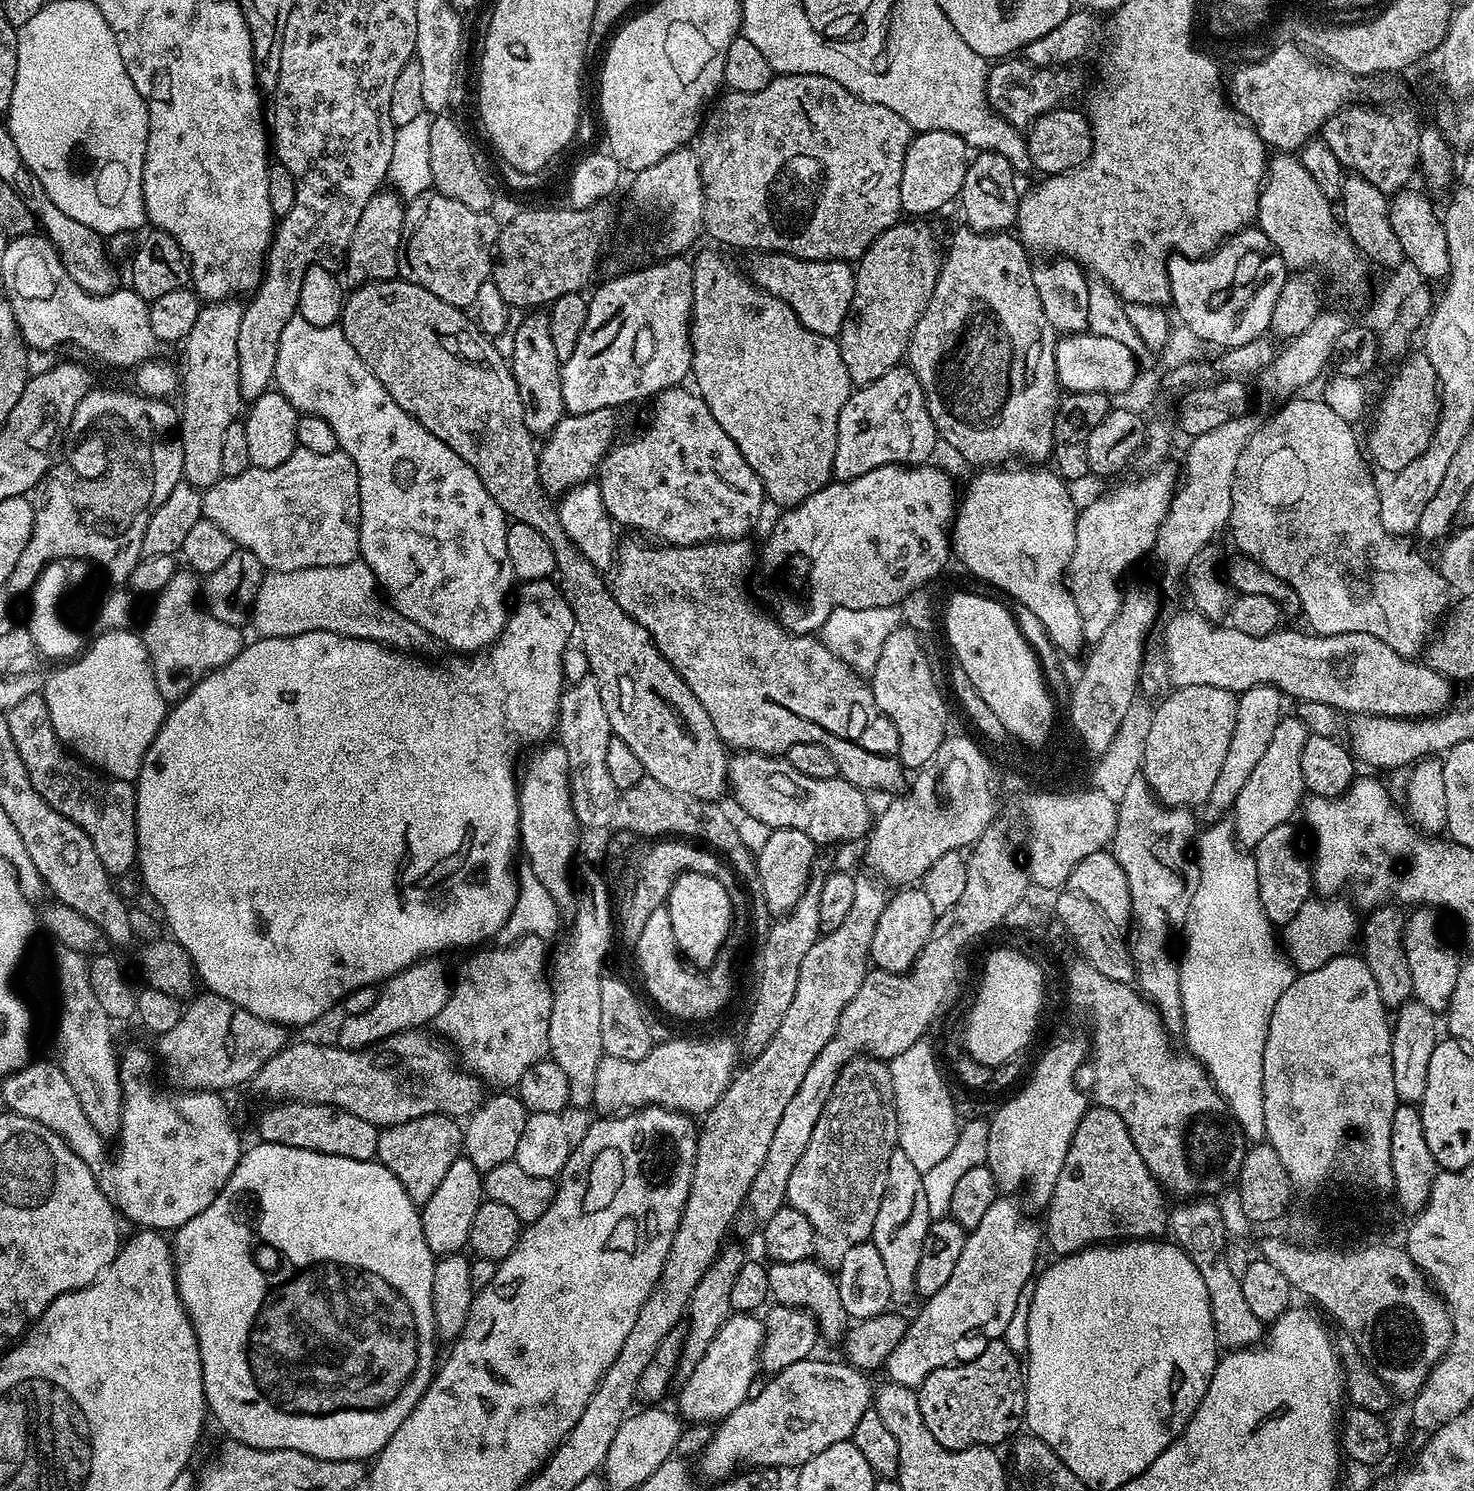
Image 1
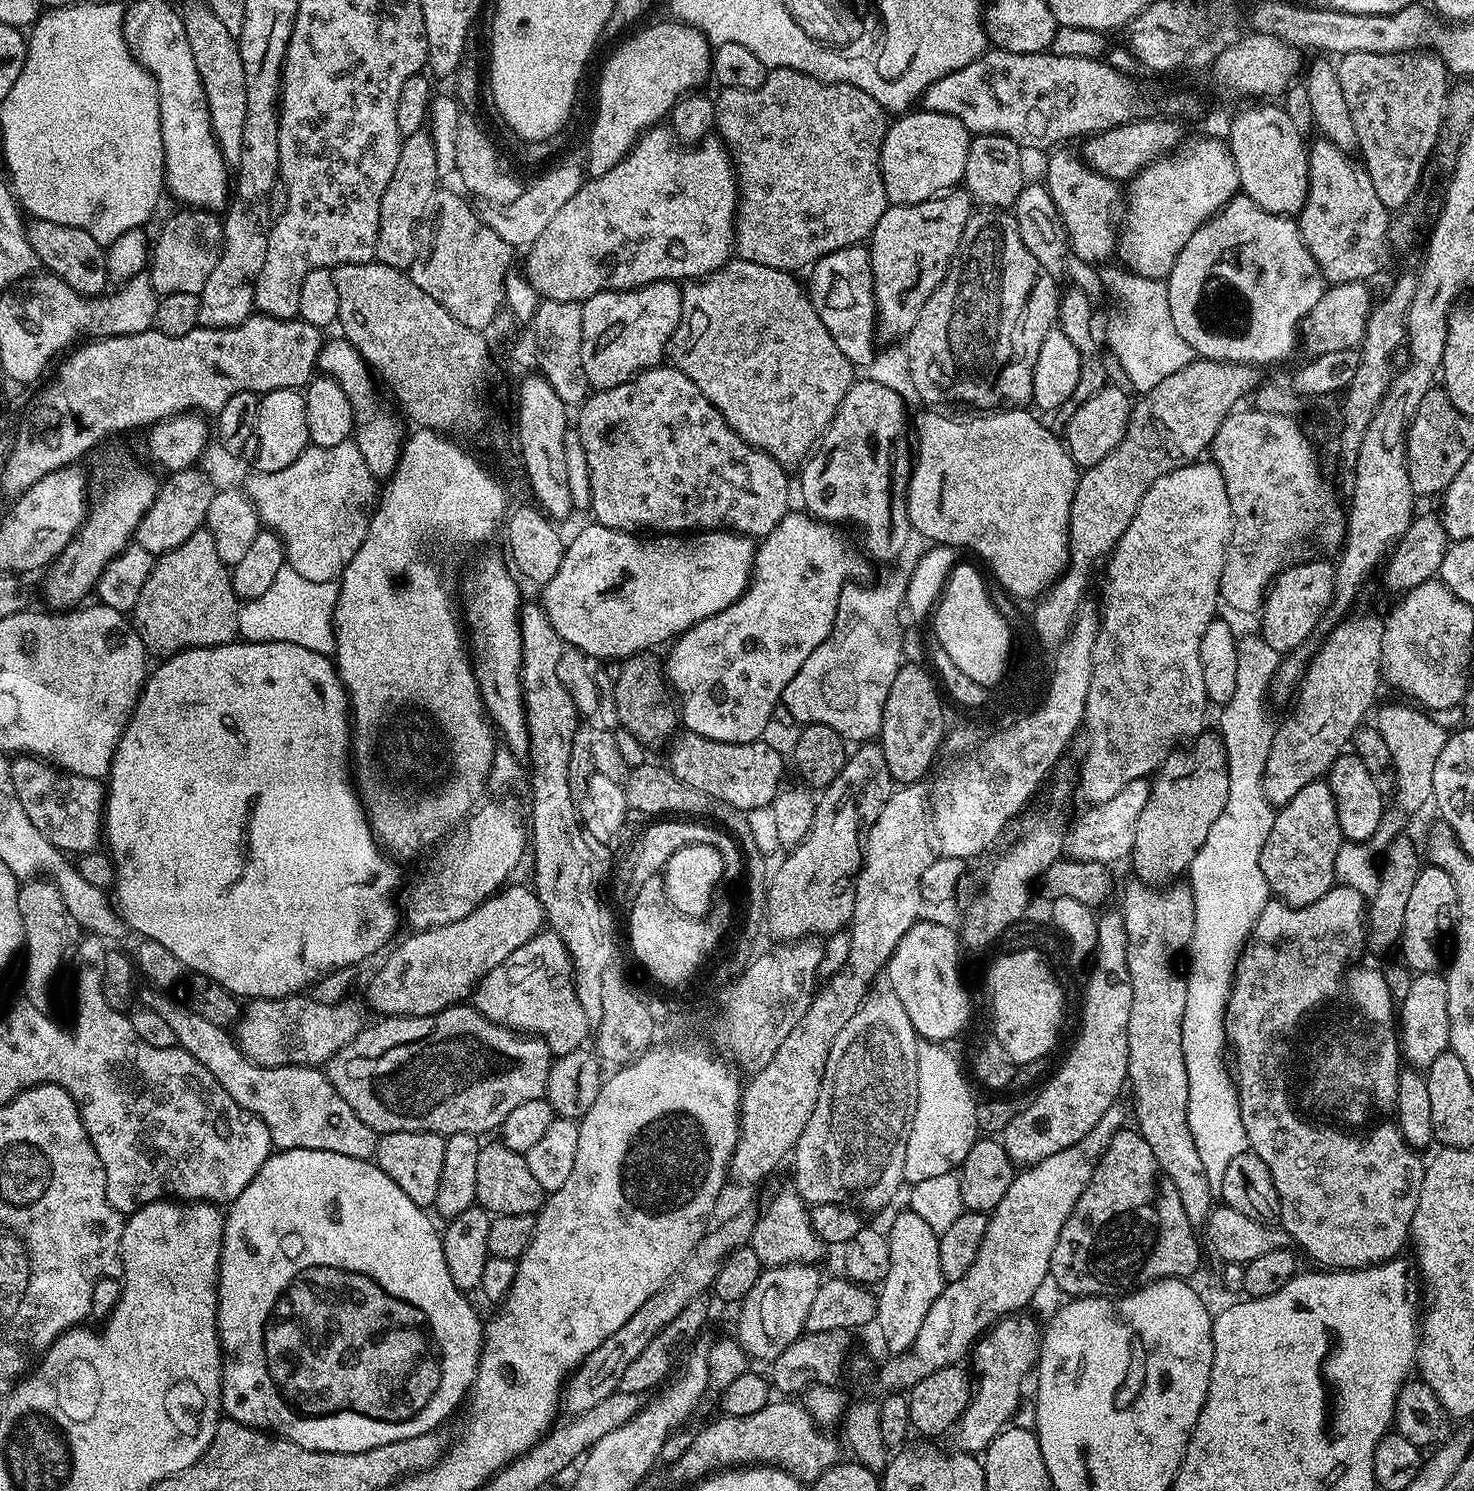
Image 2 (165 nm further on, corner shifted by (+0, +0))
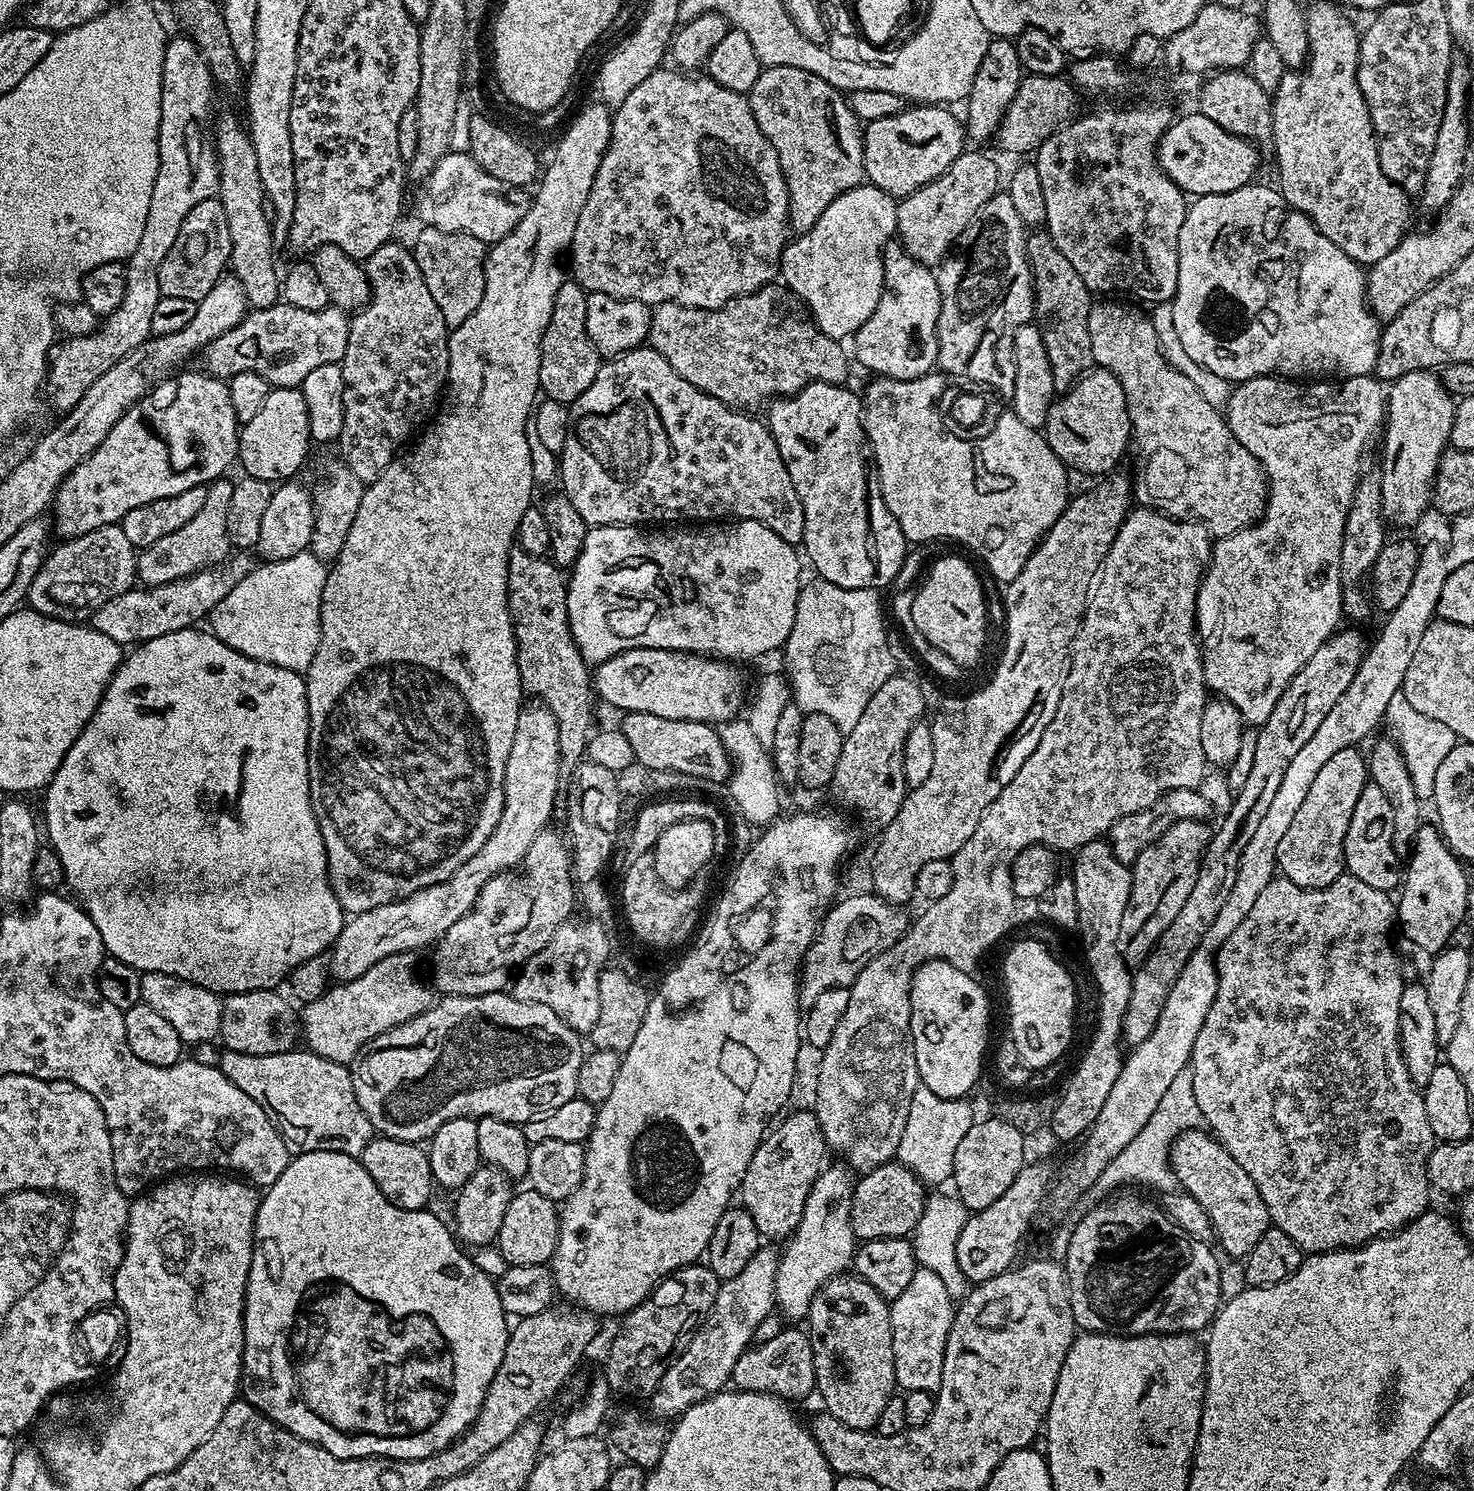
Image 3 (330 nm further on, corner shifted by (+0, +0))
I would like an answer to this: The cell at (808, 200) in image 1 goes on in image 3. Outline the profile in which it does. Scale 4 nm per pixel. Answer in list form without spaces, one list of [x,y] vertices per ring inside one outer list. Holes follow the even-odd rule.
[[[768,66],[761,71],[758,82],[746,93],[748,105],[758,122],[758,130],[774,146],[788,191],[788,222],[793,233],[810,230],[814,222],[846,190],[865,183],[864,130],[862,122],[848,105],[845,93],[830,82],[810,74],[810,70],[798,70],[798,66]]]

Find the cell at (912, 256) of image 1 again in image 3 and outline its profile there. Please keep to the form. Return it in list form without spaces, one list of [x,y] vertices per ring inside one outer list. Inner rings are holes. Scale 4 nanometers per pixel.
[[[965,150],[960,153],[958,158],[954,158],[954,162],[946,172],[943,172],[938,178],[934,178],[926,186],[914,190],[909,196],[903,197],[897,203],[896,236],[900,243],[904,245],[904,249],[915,260],[919,260],[921,264],[929,266],[939,265],[944,257],[952,251],[957,238],[963,234],[966,226],[970,226],[974,214],[978,214],[980,207],[992,196],[996,195],[1001,184],[1000,168],[986,153]]]

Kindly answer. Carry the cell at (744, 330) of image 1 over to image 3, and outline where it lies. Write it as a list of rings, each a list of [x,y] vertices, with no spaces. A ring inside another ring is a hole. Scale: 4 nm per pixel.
[[[780,282],[767,284],[756,292],[747,292],[720,308],[682,306],[674,300],[655,305],[647,343],[658,350],[658,354],[662,354],[662,358],[666,358],[666,362],[670,362],[690,386],[741,410],[752,410],[755,404],[763,405],[769,398],[793,396],[814,382],[844,384],[848,376],[848,360],[850,364],[845,345],[822,334],[806,305]]]

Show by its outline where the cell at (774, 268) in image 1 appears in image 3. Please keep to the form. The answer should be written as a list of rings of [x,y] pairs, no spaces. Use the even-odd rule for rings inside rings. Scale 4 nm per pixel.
[[[893,238],[888,241],[888,245],[884,248],[884,293],[880,296],[876,309],[870,318],[866,318],[866,322],[862,322],[862,326],[856,332],[854,339],[851,341],[851,351],[854,353],[854,360],[861,364],[864,368],[869,368],[870,371],[876,372],[877,377],[888,376],[892,380],[909,380],[910,378],[918,378],[924,376],[927,372],[933,371],[937,367],[936,358],[938,356],[938,314],[940,313],[940,287],[936,281],[937,273],[933,271],[929,265],[921,264],[919,260],[915,260],[910,253],[904,249],[904,245],[899,239]]]

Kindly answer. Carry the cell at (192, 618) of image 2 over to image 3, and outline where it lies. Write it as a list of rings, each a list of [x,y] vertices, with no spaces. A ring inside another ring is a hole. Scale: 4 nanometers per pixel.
[[[231,479],[213,480],[207,485],[208,493],[198,509],[198,515],[190,518],[186,526],[173,530],[153,542],[150,546],[139,549],[136,553],[136,575],[141,585],[149,589],[169,584],[175,580],[186,578],[190,574],[200,572],[223,564],[233,551],[230,538],[226,534],[226,517],[230,511],[230,497],[234,495],[234,483]]]

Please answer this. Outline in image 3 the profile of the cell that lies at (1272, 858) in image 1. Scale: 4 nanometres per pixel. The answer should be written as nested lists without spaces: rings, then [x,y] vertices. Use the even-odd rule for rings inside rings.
[[[1359,747],[1338,750],[1338,754],[1333,754],[1322,765],[1301,808],[1290,821],[1282,842],[1278,842],[1276,866],[1279,875],[1294,882],[1294,886],[1325,888],[1345,875],[1346,830],[1350,830],[1350,818],[1354,815],[1358,794],[1370,782],[1368,762],[1365,753],[1360,751]]]

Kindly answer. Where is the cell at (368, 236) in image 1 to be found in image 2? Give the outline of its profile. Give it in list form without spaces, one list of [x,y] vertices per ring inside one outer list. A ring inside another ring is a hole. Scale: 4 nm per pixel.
[[[421,130],[403,137],[398,154],[398,166],[394,166],[394,174],[390,174],[390,184],[386,186],[380,203],[378,214],[380,225],[376,243],[376,260],[379,263],[401,270],[411,269],[417,263],[416,228],[412,224],[418,223],[423,218],[427,208],[429,211],[438,191],[436,180],[438,181],[439,176],[431,135]]]

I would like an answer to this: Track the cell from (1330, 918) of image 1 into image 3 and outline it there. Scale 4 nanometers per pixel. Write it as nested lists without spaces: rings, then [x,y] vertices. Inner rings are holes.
[[[1403,690],[1396,692],[1394,698],[1390,698],[1390,706],[1386,706],[1386,714],[1383,723],[1388,724],[1391,739],[1400,747],[1402,758],[1406,762],[1406,770],[1410,770],[1410,782],[1414,782],[1414,794],[1422,802],[1431,801],[1434,794],[1434,777],[1438,775],[1438,766],[1442,766],[1446,754],[1454,750],[1458,743],[1454,730],[1443,722],[1437,722],[1435,718],[1426,718],[1419,710],[1414,710],[1410,702],[1406,702],[1406,694]]]

